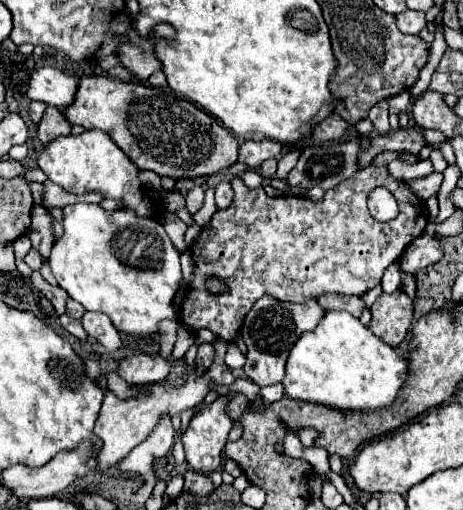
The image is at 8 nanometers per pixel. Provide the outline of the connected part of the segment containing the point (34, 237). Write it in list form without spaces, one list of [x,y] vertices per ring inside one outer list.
[[[35,209],[31,213],[31,225],[29,225],[25,235],[31,239],[33,249],[41,255],[41,259],[45,263],[49,259],[51,243],[55,241],[53,233],[51,233],[51,215],[47,211],[37,211]]]

